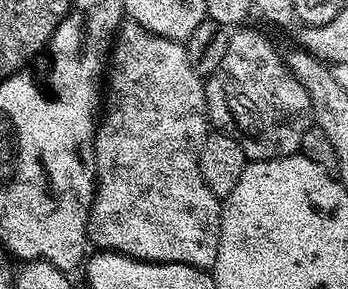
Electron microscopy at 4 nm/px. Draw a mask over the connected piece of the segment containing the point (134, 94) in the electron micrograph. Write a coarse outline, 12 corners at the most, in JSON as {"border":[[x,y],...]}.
{"border":[[125,20],[94,138],[97,250],[211,270],[222,201],[187,48]]}

